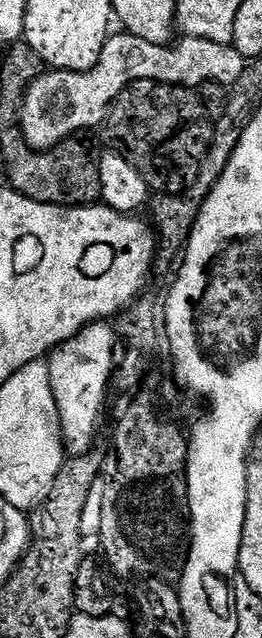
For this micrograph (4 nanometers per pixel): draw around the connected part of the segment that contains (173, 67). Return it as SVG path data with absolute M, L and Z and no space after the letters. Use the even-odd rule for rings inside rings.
M127 33L113 34L105 43L100 59L89 71L45 70L34 82L28 84L18 108L18 126L29 147L49 151L63 139L79 136L87 127L105 122L110 108L124 88L138 79L155 79L157 83L170 83L193 89L203 88L203 83L213 79L216 83L235 85L242 77L246 60L236 48L227 43L205 39L181 38L181 43L165 45L142 41Z

